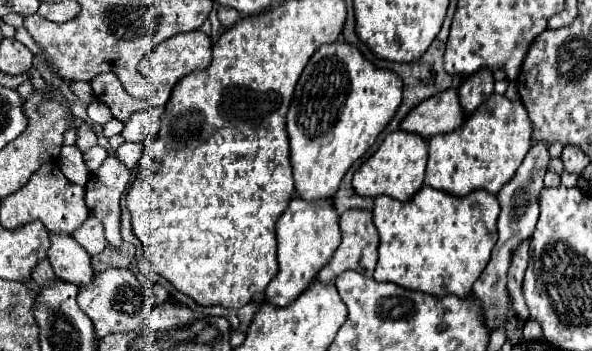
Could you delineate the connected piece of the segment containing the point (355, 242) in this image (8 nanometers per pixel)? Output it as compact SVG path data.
M349 209L347 213L341 215L339 227L341 227L341 233L343 233L343 241L337 247L331 261L319 271L317 279L321 283L333 283L335 277L339 273L347 271L347 269L357 271L357 273L361 273L365 277L373 277L373 269L375 269L375 263L377 263L377 245L379 245L379 233L377 233L375 223L373 223L373 213L363 211L363 209Z

